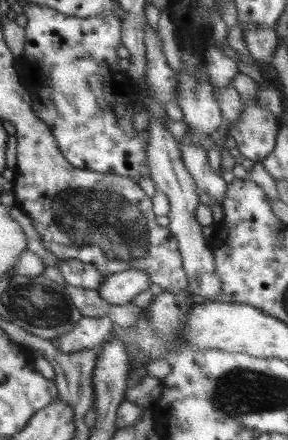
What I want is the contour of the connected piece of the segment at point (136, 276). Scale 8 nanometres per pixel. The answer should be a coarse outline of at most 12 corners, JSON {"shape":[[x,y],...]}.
{"shape":[[145,270],[107,275],[97,292],[122,305],[148,290]]}

